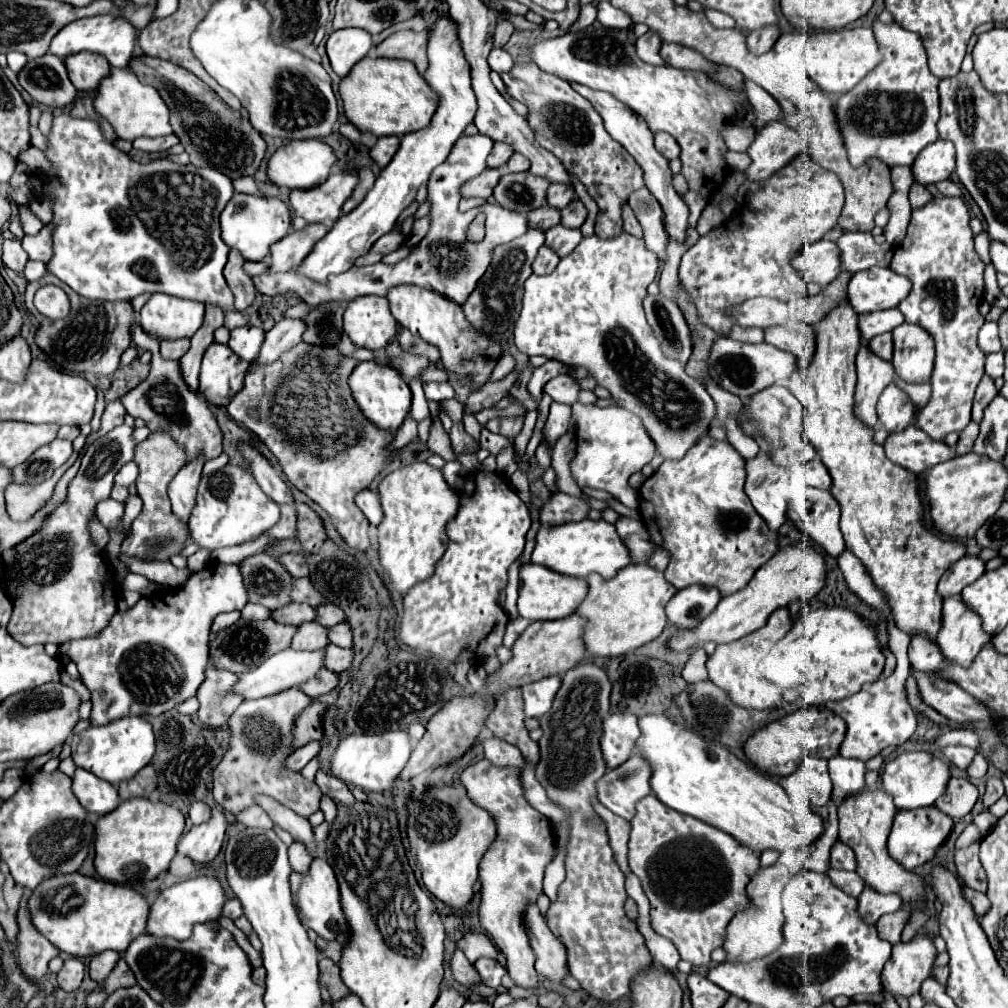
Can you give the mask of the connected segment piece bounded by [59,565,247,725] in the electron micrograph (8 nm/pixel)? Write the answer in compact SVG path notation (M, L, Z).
M211 565L209 569L201 569L197 573L193 573L185 585L181 587L169 587L169 589L161 589L157 593L153 593L151 597L141 597L131 609L123 611L123 613L115 613L109 621L109 625L105 629L101 629L95 637L85 637L85 639L71 639L71 641L65 641L59 645L59 655L69 655L75 663L77 663L77 669L81 673L81 679L83 683L87 685L87 689L91 691L91 703L93 703L93 709L91 709L91 725L103 725L103 723L109 723L111 719L119 719L123 715L161 715L163 711L169 711L173 707L177 707L179 703L183 703L185 699L193 697L199 689L199 685L203 683L203 671L207 667L207 643L209 643L209 633L211 633L211 623L213 619L223 613L223 611L235 611L235 609L243 609L247 605L247 591L243 587L243 579L239 575L239 567L237 565Z

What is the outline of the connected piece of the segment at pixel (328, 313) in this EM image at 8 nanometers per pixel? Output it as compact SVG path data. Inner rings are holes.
M327 301L315 305L305 317L303 341L319 347L335 347L343 335L343 313L347 301Z

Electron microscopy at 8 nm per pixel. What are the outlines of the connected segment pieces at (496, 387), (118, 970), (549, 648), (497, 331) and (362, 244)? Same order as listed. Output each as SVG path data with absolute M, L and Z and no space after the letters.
M513 371L513 373L509 373L505 379L501 379L501 381L497 381L497 383L485 383L481 389L473 391L473 393L467 397L467 401L463 403L465 413L467 413L467 415L473 415L473 413L477 413L477 411L481 411L481 409L493 407L497 401L501 401L501 399L509 393L509 389L511 389L511 385L515 383L517 377L519 377L519 373Z
M121 957L117 961L117 965L113 967L113 971L107 975L107 979L101 983L101 989L105 993L111 993L111 991L115 991L119 987L131 987L131 985L135 985L135 977L133 977L129 965L125 963L125 959Z
M577 613L557 621L533 621L515 641L511 649L513 659L507 665L503 665L495 675L487 677L491 695L495 697L505 687L521 687L523 683L531 683L549 675L565 675L565 671L583 663L587 655L587 649L583 643L585 625L587 625L587 619Z
M529 229L527 235L499 245L493 251L493 261L489 265L489 269L485 271L485 275L479 279L475 291L469 295L467 303L463 305L463 313L467 317L467 321L471 323L471 327L479 329L481 335L491 337L491 339L499 339L509 325L513 325L519 317L521 311L521 301L523 301L523 283L525 279L533 273L531 271L531 263L537 255L537 249L545 243L545 233L541 229Z
M445 17L437 19L437 23L433 25L433 31L429 33L427 55L429 55L429 69L425 71L423 77L429 83L429 87L441 95L439 107L429 127L401 137L401 145L395 157L379 173L373 189L367 191L365 199L349 215L339 217L335 225L327 231L327 235L321 241L317 241L313 251L303 259L303 263L297 269L309 279L323 281L331 273L343 273L351 269L353 261L359 255L365 255L381 235L389 233L397 217L415 201L419 187L429 181L433 167L441 165L447 159L451 147L463 135L465 127L473 123L477 113L477 99L471 89L469 67L467 67L467 61L463 59L459 37L455 35L455 25L451 23L451 19L445 19Z

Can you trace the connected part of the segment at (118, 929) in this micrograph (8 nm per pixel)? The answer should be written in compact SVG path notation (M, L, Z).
M81 873L47 879L47 883L41 883L41 887L33 891L29 907L35 927L39 927L59 951L75 957L91 957L105 949L123 953L137 935L145 933L151 911L147 899L135 889L85 877Z

